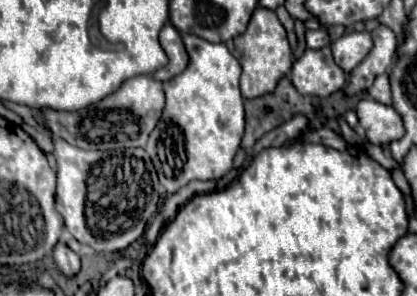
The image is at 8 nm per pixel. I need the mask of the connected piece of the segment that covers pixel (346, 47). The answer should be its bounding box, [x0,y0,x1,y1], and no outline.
[331,31,373,73]

